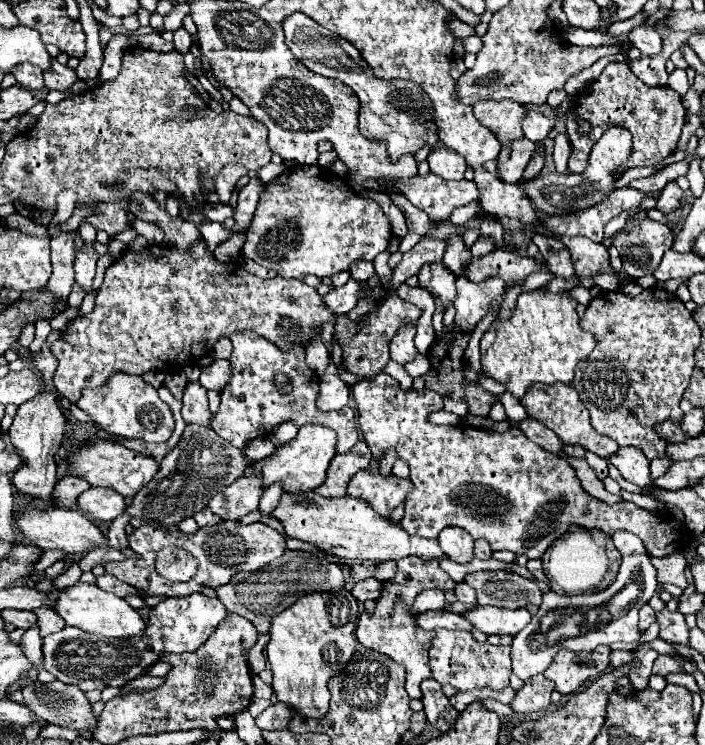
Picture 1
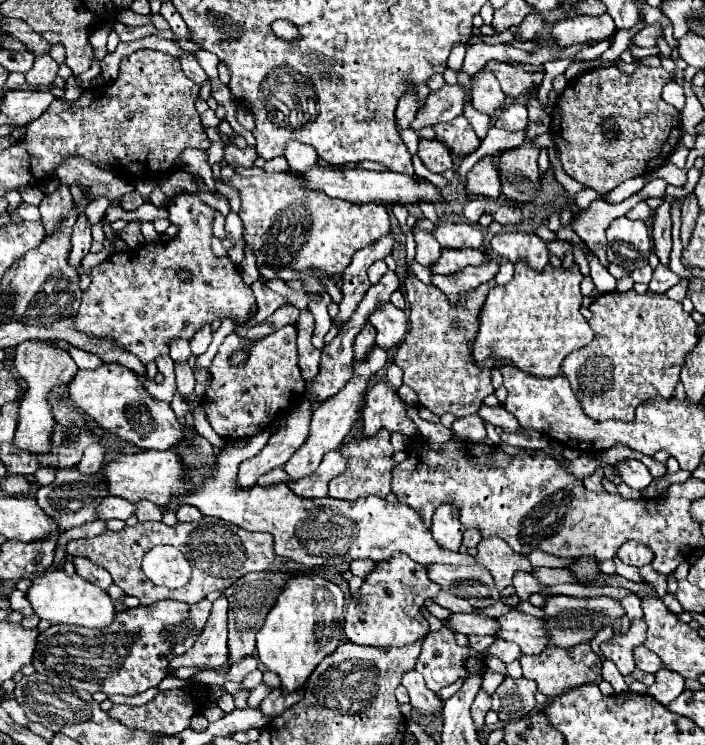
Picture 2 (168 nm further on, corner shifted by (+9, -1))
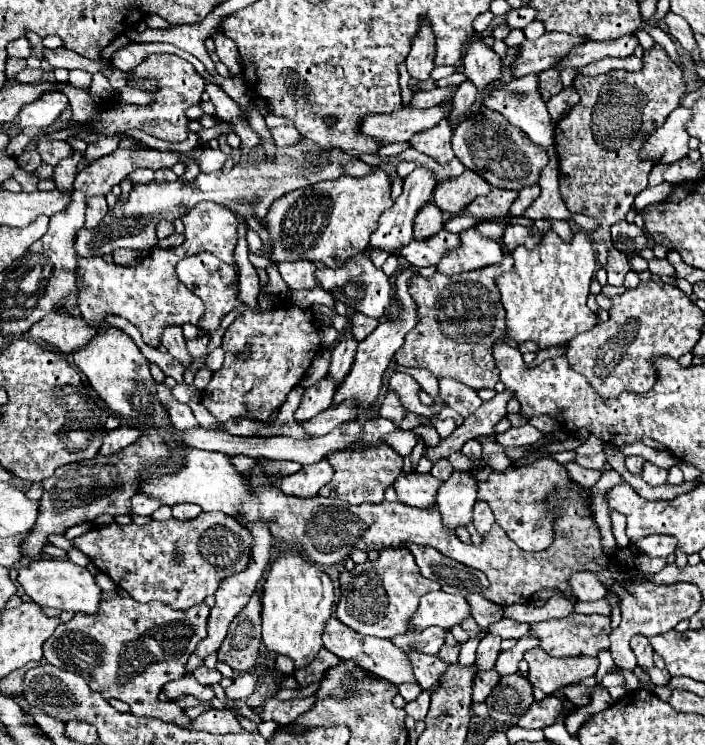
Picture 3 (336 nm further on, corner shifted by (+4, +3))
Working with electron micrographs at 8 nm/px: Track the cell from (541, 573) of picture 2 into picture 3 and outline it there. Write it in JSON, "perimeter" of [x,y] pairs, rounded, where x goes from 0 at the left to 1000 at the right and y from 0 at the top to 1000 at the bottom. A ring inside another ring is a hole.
{"perimeter":[[[821,768],[818,773],[813,770],[810,773],[810,789],[813,789],[813,797],[818,800],[818,805],[850,805],[850,803],[858,803],[861,792],[858,787],[841,776],[838,768]]]}

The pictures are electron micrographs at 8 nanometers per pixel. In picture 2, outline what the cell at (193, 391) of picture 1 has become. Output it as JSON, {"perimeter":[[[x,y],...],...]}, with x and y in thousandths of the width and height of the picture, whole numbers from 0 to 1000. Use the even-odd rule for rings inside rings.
{"perimeter":[[[250,486],[250,518],[261,537],[270,537],[275,526],[275,502],[264,486]]]}

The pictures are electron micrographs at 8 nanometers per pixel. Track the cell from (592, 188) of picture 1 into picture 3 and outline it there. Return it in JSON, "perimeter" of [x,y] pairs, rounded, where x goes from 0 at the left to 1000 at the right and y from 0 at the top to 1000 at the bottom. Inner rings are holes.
{"perimeter":[[[688,142],[654,156],[643,174],[643,204],[662,228],[677,231],[696,250],[733,258],[745,250],[762,247],[765,231],[779,217],[773,199],[756,193],[733,169],[722,166],[708,150],[699,150]]]}

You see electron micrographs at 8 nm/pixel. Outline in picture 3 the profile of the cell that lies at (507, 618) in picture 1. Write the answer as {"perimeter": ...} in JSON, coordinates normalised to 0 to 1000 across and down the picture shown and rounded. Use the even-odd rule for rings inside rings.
{"perimeter":[[[810,824],[804,830],[790,832],[773,832],[753,838],[756,851],[767,856],[767,870],[787,883],[801,881],[847,881],[852,872],[864,872],[864,848],[867,848],[867,832],[861,827],[850,824]]]}

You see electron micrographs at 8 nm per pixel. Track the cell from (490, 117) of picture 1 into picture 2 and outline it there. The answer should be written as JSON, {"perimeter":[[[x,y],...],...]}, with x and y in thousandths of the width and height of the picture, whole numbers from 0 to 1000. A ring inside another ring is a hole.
{"perimeter":[[[678,97],[670,107],[670,142],[692,156],[701,156],[715,142],[715,123],[698,97]]]}

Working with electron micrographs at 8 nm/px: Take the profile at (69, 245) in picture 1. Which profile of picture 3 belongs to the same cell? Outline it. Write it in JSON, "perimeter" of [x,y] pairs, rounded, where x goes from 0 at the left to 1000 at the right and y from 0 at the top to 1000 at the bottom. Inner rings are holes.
{"perimeter":[[[104,201],[101,209],[95,209],[92,215],[87,215],[81,223],[78,223],[78,247],[84,255],[89,258],[101,258],[104,255],[104,239],[106,239],[106,226],[109,226],[109,217],[115,215],[118,204],[109,204]]]}

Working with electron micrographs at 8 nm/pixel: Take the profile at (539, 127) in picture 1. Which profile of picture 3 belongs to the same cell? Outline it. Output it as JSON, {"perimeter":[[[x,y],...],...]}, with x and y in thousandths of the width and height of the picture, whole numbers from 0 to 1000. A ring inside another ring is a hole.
{"perimeter":[[[748,99],[742,105],[730,105],[713,115],[694,121],[694,126],[685,129],[685,140],[696,148],[711,150],[725,166],[739,172],[759,193],[767,193],[773,199],[784,193],[784,164],[776,150],[773,134],[765,126],[765,102],[762,99]]]}

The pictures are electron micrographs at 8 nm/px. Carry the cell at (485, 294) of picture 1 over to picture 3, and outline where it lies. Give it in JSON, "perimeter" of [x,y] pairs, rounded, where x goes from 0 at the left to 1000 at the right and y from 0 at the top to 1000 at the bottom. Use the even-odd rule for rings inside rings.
{"perimeter":[[[671,306],[657,309],[651,319],[654,319],[654,333],[634,338],[620,354],[620,362],[626,368],[643,370],[643,368],[674,362],[674,360],[688,360],[713,349],[711,328],[682,317],[679,311],[671,311]]]}

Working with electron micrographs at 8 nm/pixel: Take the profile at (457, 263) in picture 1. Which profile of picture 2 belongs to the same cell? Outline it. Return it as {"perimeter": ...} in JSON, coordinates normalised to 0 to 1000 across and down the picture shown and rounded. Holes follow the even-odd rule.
{"perimeter":[[[596,274],[599,287],[616,298],[613,317],[627,333],[681,333],[687,314],[678,303],[670,301],[641,301],[621,290],[613,274]]]}

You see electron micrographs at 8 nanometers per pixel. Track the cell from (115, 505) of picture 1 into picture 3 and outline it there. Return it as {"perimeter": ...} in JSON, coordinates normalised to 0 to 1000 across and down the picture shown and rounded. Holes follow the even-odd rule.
{"perimeter":[[[191,663],[189,671],[186,671],[186,682],[197,693],[214,693],[228,679],[231,679],[228,671],[217,671],[217,668],[206,666],[206,663]]]}

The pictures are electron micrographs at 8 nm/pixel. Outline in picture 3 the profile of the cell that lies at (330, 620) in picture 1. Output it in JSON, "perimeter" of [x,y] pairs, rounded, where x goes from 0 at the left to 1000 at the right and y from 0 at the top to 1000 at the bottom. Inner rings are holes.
{"perimeter":[[[404,738],[384,757],[382,773],[370,792],[373,862],[379,872],[416,883],[418,897],[435,894],[458,870],[455,848],[475,813],[475,792],[470,776],[455,760],[438,754],[421,738]]]}

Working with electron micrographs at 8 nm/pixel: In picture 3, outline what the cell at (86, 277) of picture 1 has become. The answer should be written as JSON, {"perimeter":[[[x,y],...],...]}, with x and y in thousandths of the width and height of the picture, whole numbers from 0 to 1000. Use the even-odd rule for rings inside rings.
{"perimeter":[[[132,263],[126,271],[123,271],[123,295],[121,295],[121,303],[126,309],[138,306],[143,301],[143,293],[149,290],[152,285],[152,271],[149,271],[149,263]]]}

